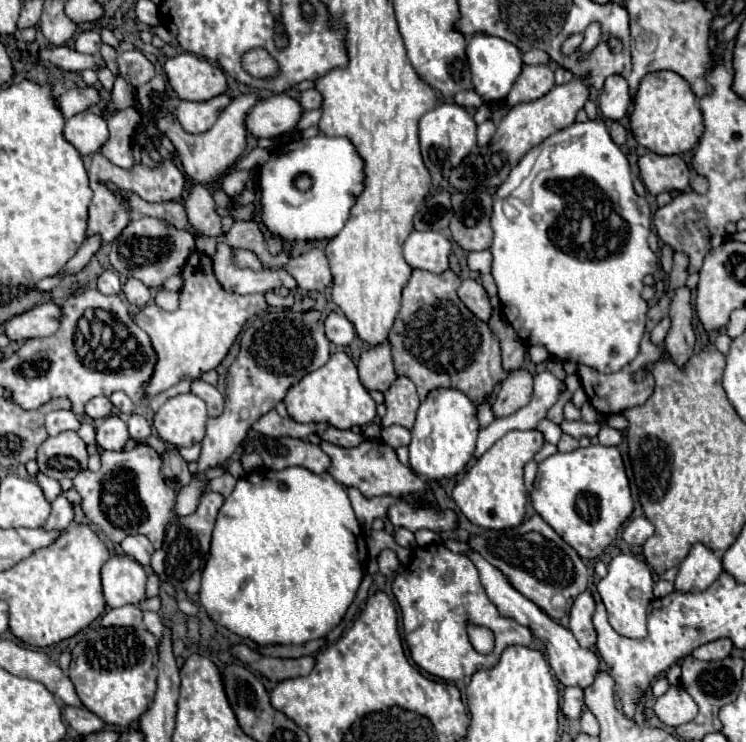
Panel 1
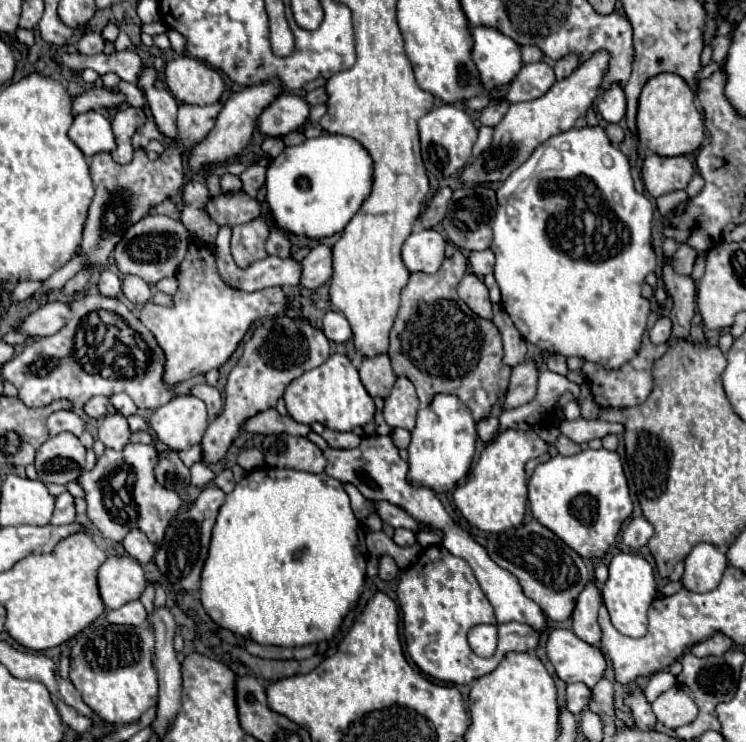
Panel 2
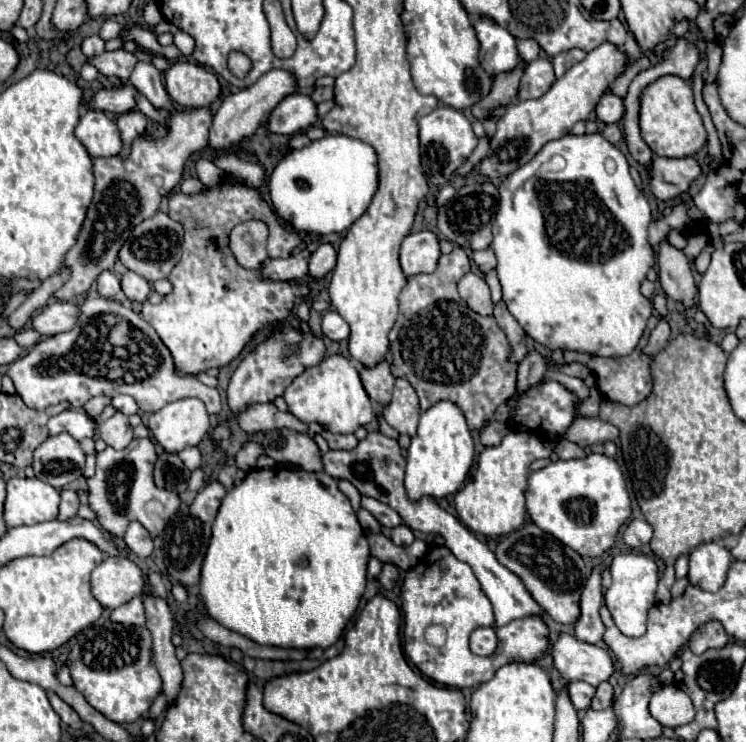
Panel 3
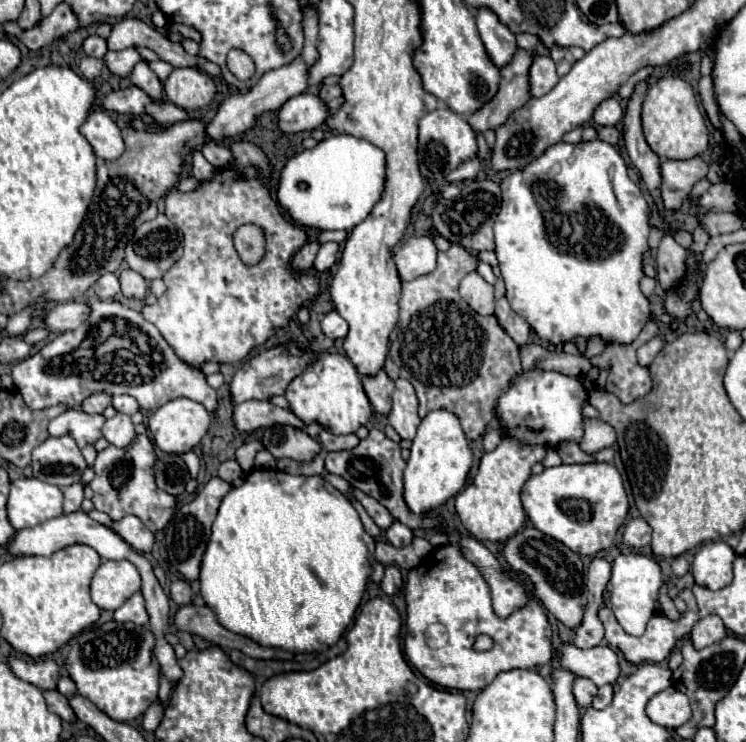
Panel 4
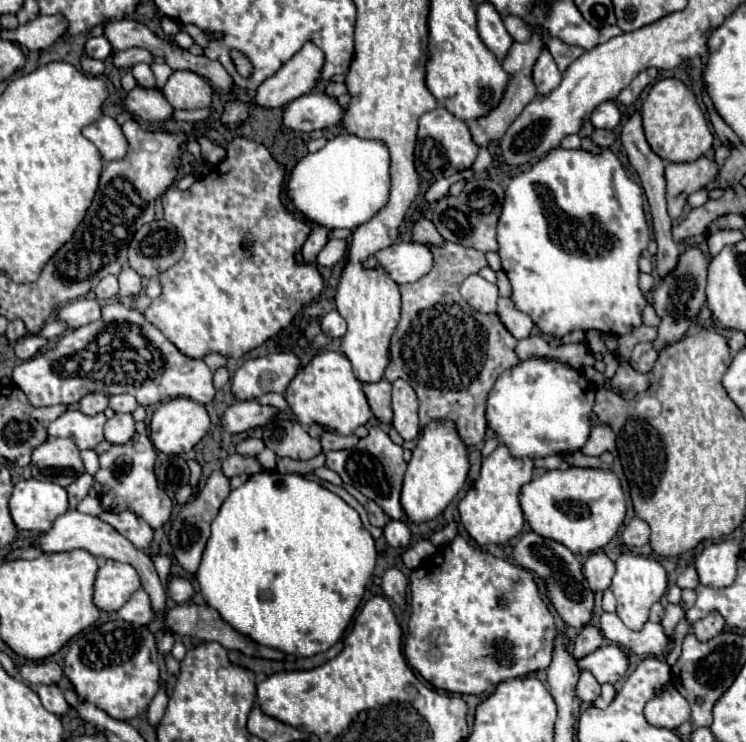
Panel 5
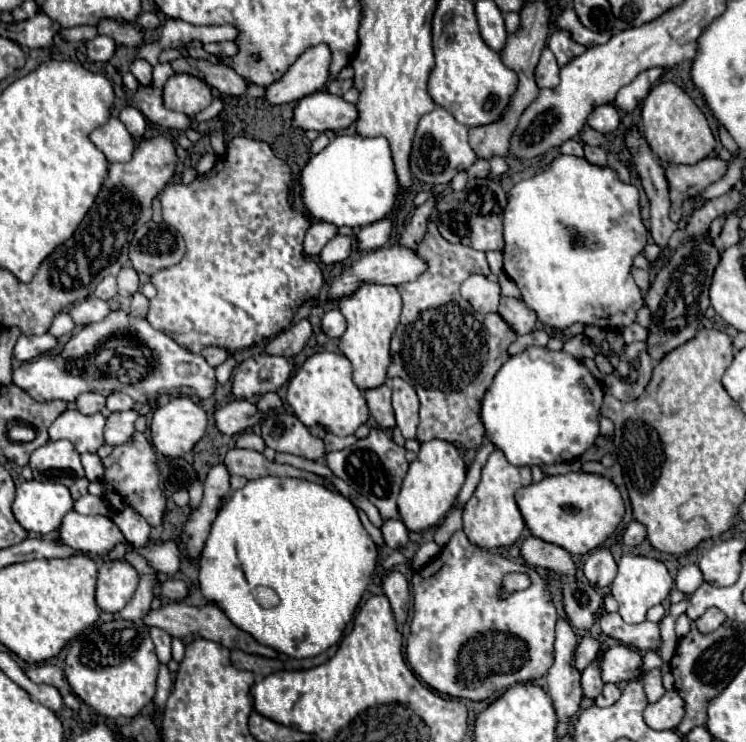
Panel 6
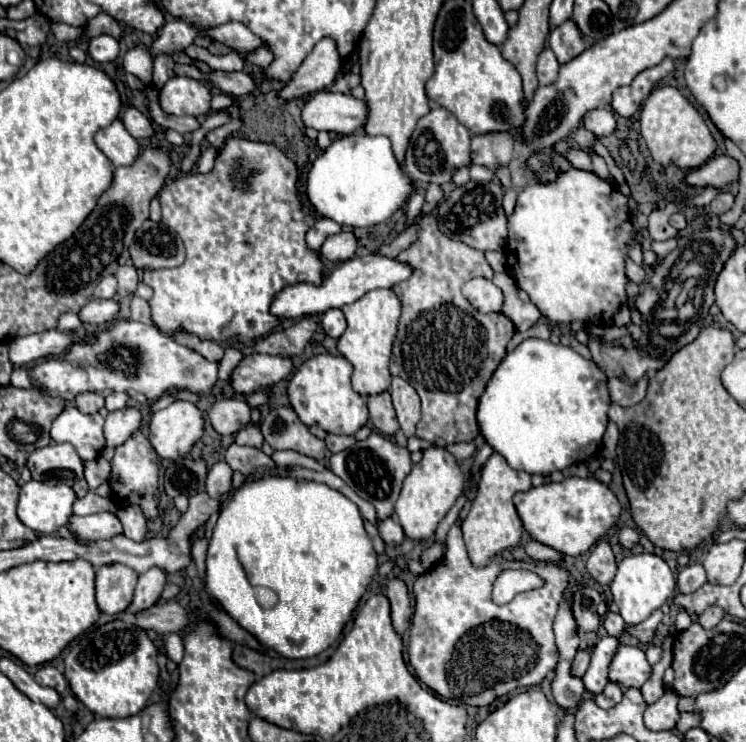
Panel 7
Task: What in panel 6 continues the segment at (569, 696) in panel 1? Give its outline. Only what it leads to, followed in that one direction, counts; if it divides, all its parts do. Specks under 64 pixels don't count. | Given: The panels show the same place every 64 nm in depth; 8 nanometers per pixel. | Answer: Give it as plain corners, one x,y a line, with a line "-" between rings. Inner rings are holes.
590,664
588,668
584,668
584,672
582,672
582,692
584,692
584,696
594,700
596,696
600,696
602,686
604,686
604,682
600,680
598,666

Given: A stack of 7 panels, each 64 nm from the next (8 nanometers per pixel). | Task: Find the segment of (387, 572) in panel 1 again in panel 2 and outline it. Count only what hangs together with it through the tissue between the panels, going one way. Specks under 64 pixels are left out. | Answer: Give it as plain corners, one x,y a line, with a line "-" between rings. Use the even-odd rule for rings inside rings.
382,556
380,558
380,574
382,580
394,580
398,576
398,566
392,556

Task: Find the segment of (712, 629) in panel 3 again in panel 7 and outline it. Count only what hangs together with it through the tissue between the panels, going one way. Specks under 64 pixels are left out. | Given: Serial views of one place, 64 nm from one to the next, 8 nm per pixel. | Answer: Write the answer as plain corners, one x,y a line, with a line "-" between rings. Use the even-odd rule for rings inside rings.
710,606
698,616
698,624
702,628
714,628
722,618
724,618
724,610
718,608
718,606

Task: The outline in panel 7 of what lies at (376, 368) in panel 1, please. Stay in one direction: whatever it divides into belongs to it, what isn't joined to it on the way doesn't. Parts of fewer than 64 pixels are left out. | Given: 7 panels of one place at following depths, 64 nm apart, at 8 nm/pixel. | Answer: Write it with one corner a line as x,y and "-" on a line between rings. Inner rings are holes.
380,392
376,396
368,396
366,404
370,410
370,420
374,422
378,432
384,436
394,436
394,432
398,430
398,420
396,420
396,412
392,406
390,394

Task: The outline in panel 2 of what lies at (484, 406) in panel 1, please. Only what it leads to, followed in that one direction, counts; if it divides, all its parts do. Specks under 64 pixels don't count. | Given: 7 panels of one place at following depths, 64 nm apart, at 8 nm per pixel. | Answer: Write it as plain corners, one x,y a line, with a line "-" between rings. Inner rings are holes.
486,416
484,420
478,422
476,428
478,428
478,436
480,436
482,440
490,442
490,440
494,440
494,432
496,432
496,428
498,428
498,418
496,418
496,416

